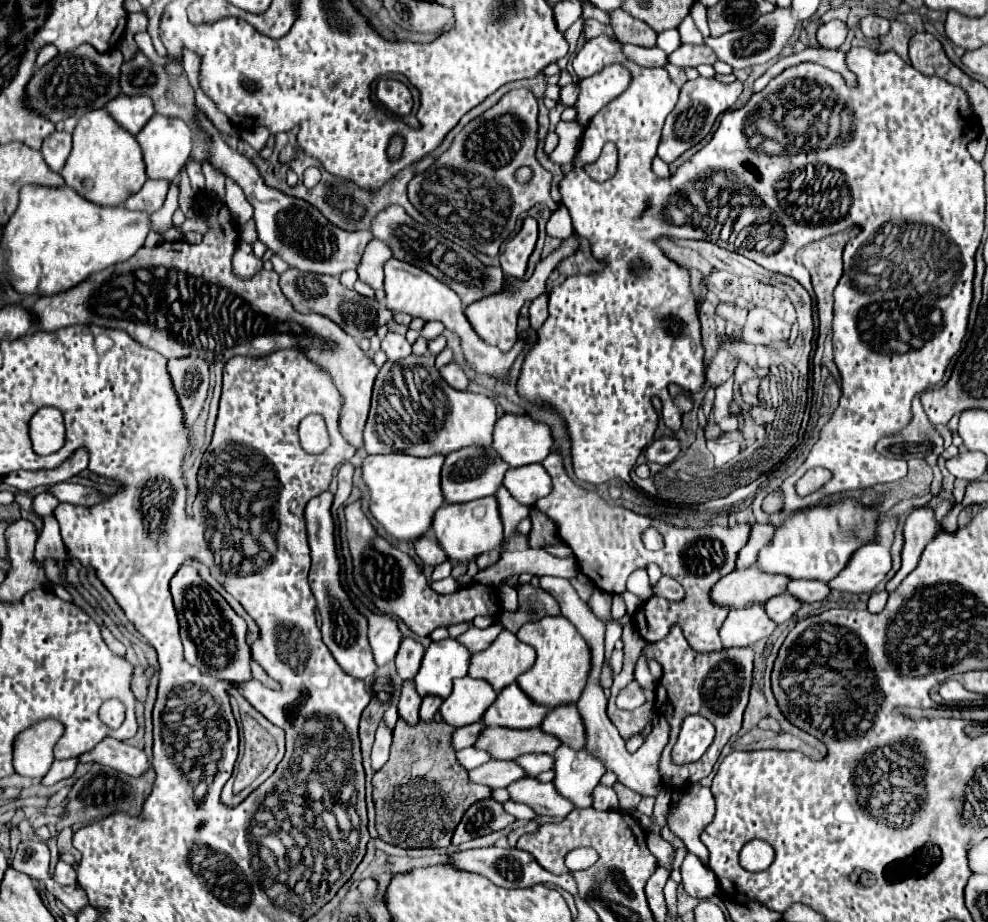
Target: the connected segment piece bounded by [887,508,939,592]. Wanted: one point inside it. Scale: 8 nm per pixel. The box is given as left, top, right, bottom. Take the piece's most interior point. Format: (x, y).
(920, 526)

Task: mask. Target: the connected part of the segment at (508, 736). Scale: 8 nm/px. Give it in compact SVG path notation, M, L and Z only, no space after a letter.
M485 728L477 738L475 748L491 754L493 760L515 760L521 754L545 752L553 754L559 748L557 738L541 732L541 728L511 730L511 728Z

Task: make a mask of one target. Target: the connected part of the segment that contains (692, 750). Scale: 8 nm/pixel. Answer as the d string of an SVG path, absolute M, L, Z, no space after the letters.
M699 714L687 716L681 724L679 738L671 750L673 764L695 762L709 748L713 736L715 736L715 728L707 718Z

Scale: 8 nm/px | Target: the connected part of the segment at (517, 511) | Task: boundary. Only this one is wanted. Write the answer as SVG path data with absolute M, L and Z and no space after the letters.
M499 486L495 498L497 498L497 502L499 502L501 522L503 522L503 530L505 530L505 536L503 536L505 540L503 540L503 546L501 546L499 550L505 552L505 544L507 544L507 540L515 534L517 524L519 524L525 516L529 516L529 512L527 512L527 506L519 504L517 500L513 500L513 496L507 492L505 486Z

